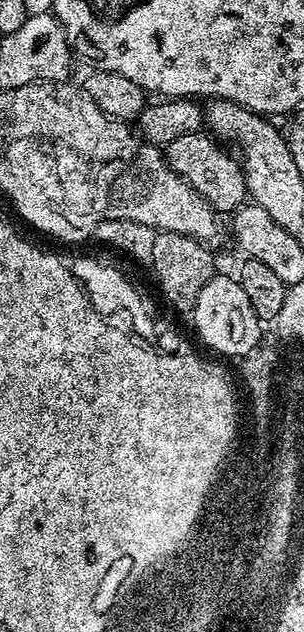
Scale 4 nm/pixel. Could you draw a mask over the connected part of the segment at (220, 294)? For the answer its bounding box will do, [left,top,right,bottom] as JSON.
[191,272,263,360]

